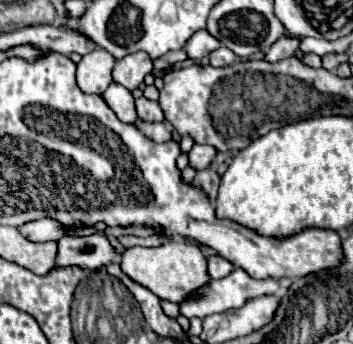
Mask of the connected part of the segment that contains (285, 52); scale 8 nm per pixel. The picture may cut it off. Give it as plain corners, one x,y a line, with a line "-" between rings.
287,34
287,36
283,36
281,40
277,40
277,42
269,48
269,52
267,52
265,60
275,62
275,60
289,58
291,54
297,54
297,52
299,52
299,44
301,44
301,40
299,40
299,38
295,38
293,34

